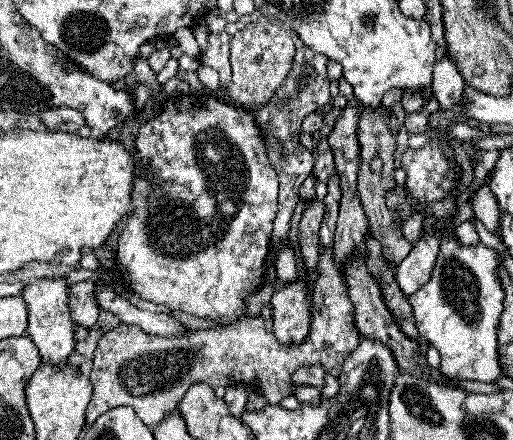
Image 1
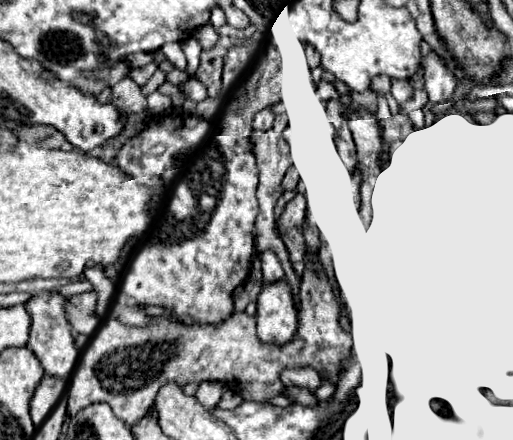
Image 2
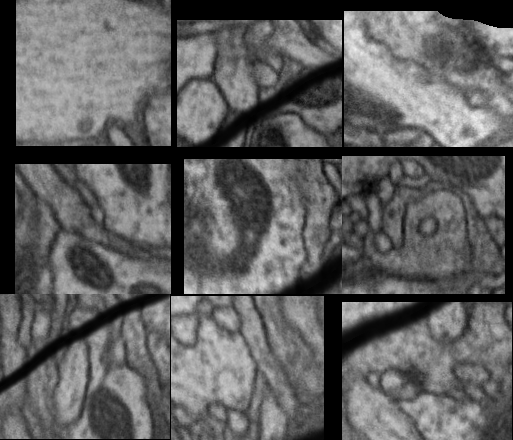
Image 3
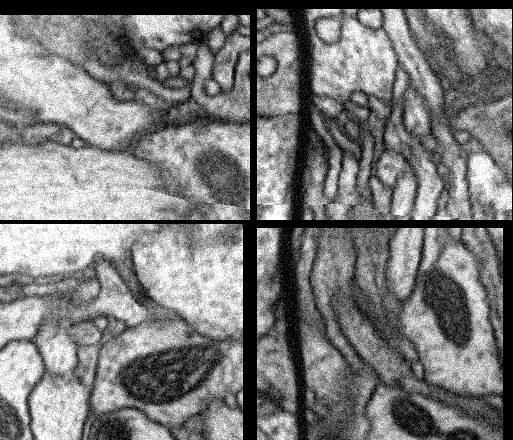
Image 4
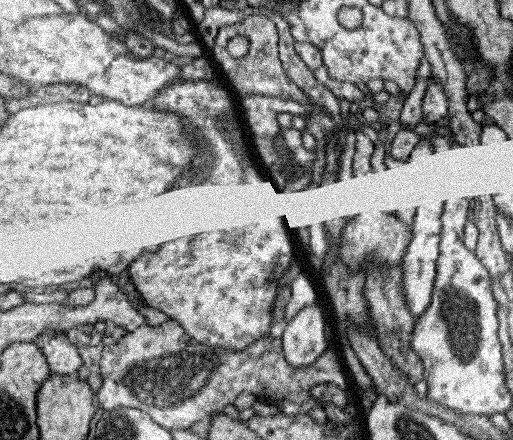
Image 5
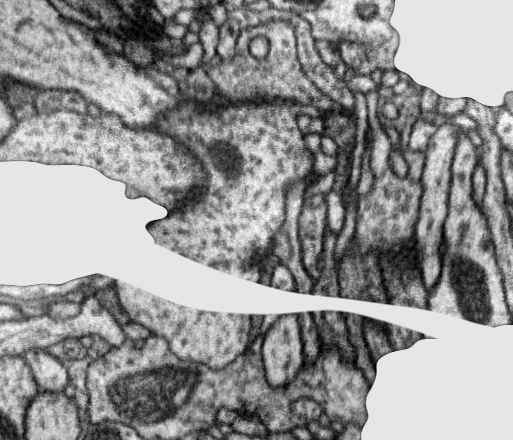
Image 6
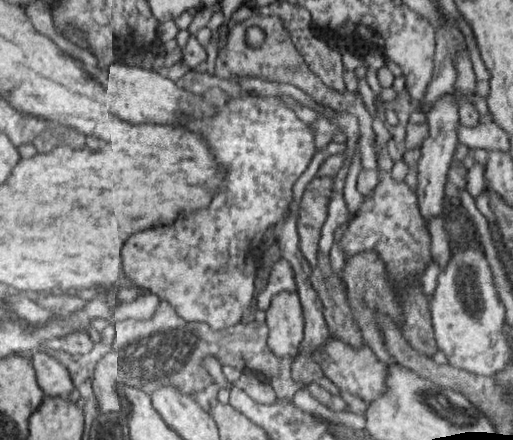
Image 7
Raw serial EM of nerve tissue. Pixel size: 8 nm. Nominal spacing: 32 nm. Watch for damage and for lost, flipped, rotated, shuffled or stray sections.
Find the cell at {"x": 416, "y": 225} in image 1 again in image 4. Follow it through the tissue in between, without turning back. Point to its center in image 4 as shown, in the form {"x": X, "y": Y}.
{"x": 383, "y": 197}

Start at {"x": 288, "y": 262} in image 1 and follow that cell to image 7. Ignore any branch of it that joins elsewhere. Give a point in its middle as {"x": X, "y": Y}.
{"x": 281, "y": 280}

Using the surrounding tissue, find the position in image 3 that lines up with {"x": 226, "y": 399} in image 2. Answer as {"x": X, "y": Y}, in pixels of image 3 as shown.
{"x": 408, "y": 390}

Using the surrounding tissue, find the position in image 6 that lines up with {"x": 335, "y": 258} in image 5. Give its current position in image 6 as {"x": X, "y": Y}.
{"x": 351, "y": 229}

